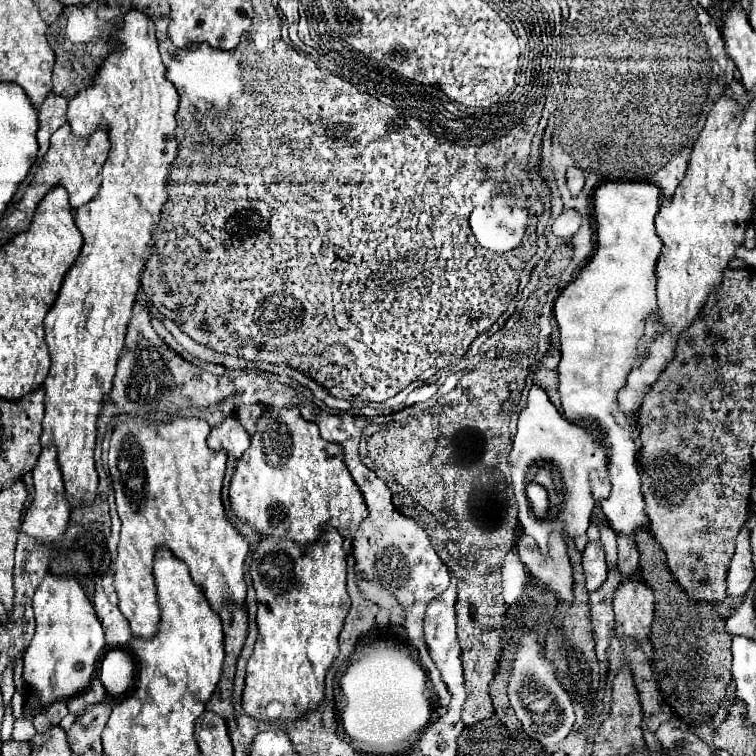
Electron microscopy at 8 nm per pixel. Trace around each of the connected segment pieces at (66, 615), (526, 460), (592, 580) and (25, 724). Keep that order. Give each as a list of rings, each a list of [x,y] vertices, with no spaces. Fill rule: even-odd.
[[[47,575],[33,597],[33,611],[37,627],[23,655],[23,679],[37,695],[39,705],[47,707],[89,689],[89,681],[97,671],[95,663],[105,647],[105,637],[101,621],[75,577]]]
[[[537,385],[531,387],[527,407],[519,413],[519,429],[513,439],[513,449],[509,453],[509,465],[511,465],[511,473],[513,473],[515,499],[519,505],[519,525],[523,529],[523,533],[531,535],[537,541],[543,555],[547,555],[551,531],[561,531],[561,533],[567,531],[567,535],[571,539],[577,539],[589,527],[589,517],[595,507],[595,499],[593,499],[591,487],[589,487],[589,477],[591,477],[591,473],[605,473],[605,469],[607,469],[605,447],[597,441],[597,437],[599,437],[599,433],[595,429],[579,427],[579,425],[567,421],[565,417],[561,417],[561,413],[555,409],[555,405],[549,401],[547,393],[541,387],[537,387]],[[539,463],[553,463],[561,473],[563,503],[561,503],[561,515],[557,517],[557,521],[537,519],[531,513],[531,505],[525,495],[527,471]]]
[[[587,543],[585,553],[583,553],[583,569],[585,569],[585,577],[587,577],[587,591],[595,591],[599,589],[605,579],[607,579],[607,565],[605,565],[605,553],[603,553],[603,545],[597,543]]]
[[[23,715],[19,721],[15,721],[15,729],[13,729],[13,739],[15,741],[31,741],[33,735],[35,735],[33,717]]]

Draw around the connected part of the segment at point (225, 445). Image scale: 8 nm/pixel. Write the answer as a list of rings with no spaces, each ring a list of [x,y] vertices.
[[[229,415],[219,427],[211,429],[207,445],[209,449],[225,451],[229,457],[235,457],[235,461],[239,461],[249,447],[249,435],[239,419],[235,415]]]

